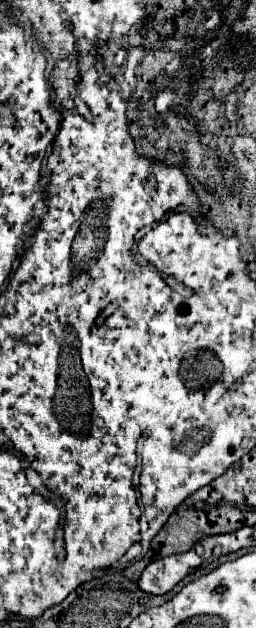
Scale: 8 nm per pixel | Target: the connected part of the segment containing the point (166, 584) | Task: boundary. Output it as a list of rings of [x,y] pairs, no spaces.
[[[195,547],[181,555],[169,555],[151,561],[139,579],[139,587],[153,595],[163,595],[185,577],[185,569],[195,569],[199,561],[201,555],[195,551]]]

